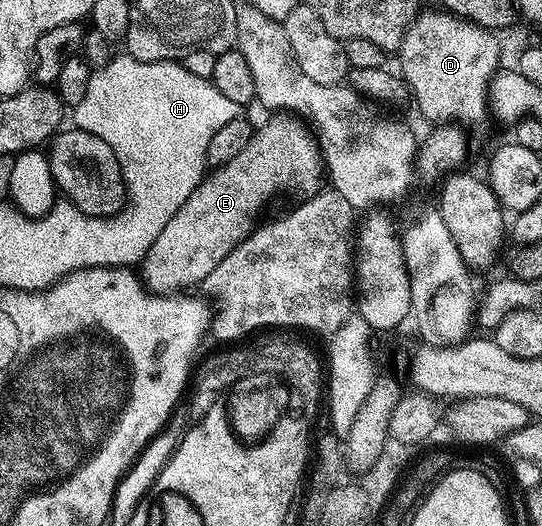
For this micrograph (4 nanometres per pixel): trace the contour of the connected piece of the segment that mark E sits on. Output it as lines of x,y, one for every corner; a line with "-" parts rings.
270,115
261,126
255,128
254,138
236,155
236,159
224,166
207,172
196,191
184,199
180,211
168,219
164,231
156,235
156,243
148,247
146,257
140,262
140,276
147,289
152,293
172,294
189,290
189,285
201,286
216,266
254,232
259,224
258,212
273,197
294,197
305,199
318,192
324,185
324,162
322,150
318,148
318,138
311,126
297,115

